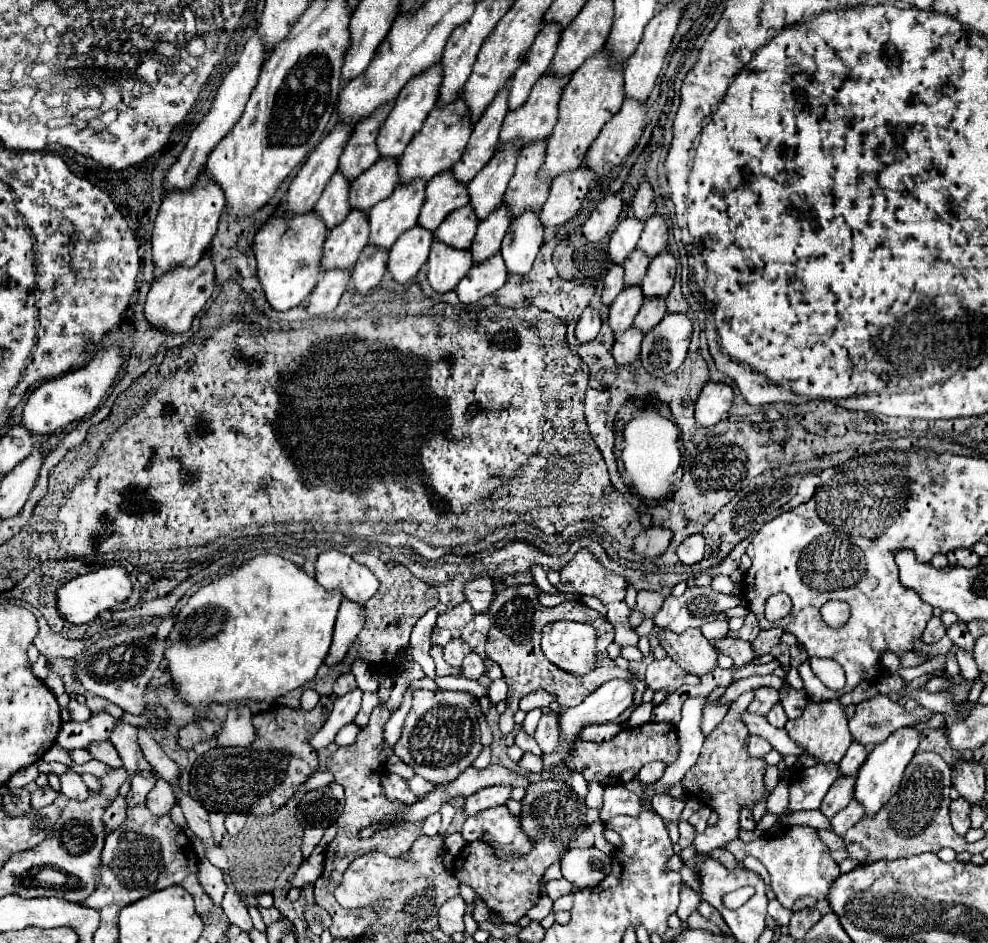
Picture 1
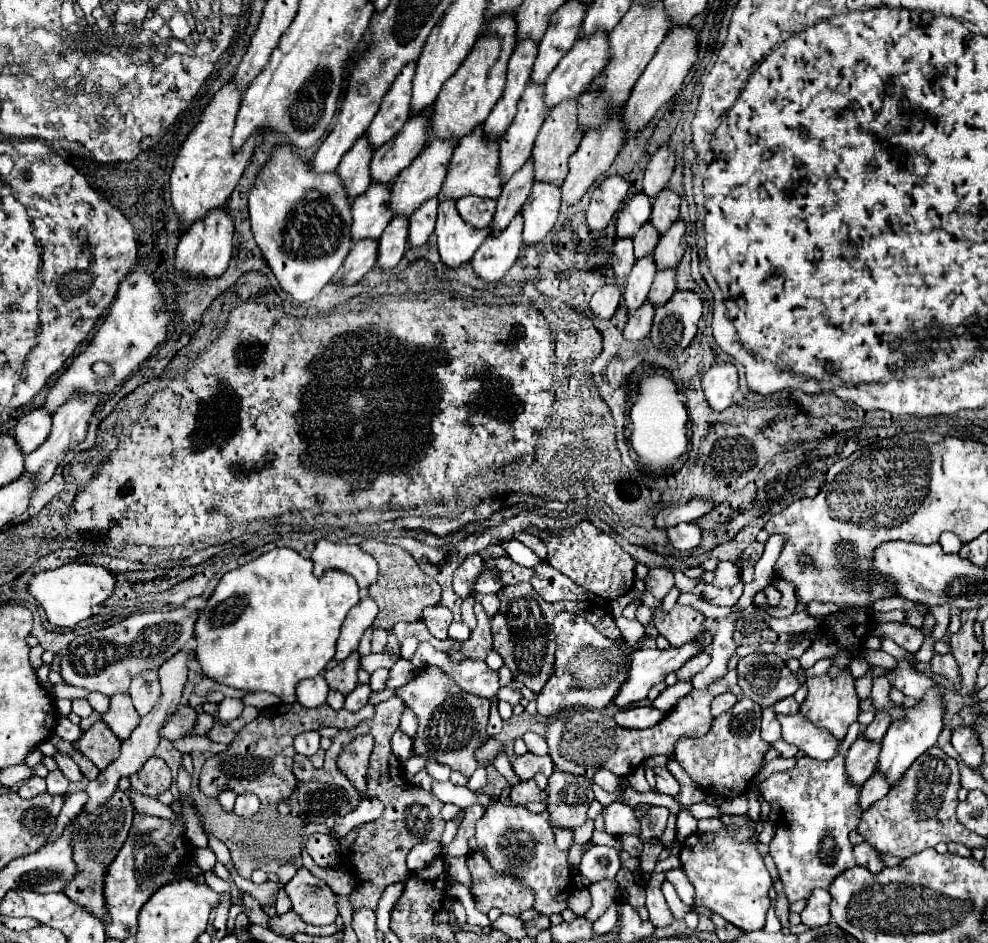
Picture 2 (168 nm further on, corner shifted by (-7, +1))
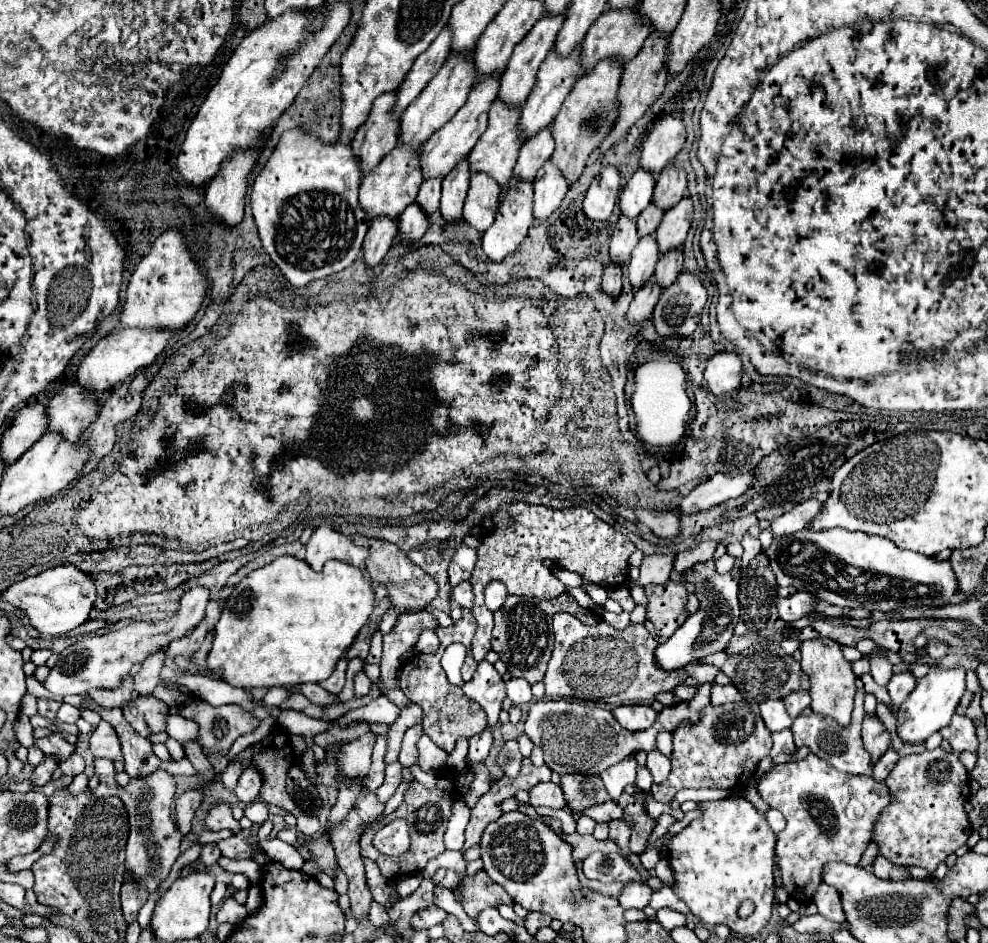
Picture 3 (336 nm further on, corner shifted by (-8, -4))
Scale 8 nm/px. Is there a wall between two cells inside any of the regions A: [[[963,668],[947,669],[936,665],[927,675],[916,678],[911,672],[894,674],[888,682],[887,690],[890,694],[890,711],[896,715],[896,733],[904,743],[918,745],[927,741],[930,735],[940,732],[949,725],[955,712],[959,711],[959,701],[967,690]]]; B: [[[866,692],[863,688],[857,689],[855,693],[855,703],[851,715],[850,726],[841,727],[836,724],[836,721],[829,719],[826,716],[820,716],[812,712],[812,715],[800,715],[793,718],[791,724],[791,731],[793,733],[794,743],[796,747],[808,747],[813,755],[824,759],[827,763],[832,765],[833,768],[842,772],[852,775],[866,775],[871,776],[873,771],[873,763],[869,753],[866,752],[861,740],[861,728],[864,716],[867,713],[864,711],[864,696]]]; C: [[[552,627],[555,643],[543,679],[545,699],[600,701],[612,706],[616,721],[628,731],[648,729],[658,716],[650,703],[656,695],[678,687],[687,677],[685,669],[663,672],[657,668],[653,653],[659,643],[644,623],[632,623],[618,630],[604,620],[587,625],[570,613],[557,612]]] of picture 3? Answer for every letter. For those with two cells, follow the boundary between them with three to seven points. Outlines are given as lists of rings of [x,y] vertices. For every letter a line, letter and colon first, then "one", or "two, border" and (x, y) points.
A: two, border (917, 679), (914, 688), (907, 695), (895, 714)
B: one
C: two, border (649, 703), (615, 705), (612, 707)

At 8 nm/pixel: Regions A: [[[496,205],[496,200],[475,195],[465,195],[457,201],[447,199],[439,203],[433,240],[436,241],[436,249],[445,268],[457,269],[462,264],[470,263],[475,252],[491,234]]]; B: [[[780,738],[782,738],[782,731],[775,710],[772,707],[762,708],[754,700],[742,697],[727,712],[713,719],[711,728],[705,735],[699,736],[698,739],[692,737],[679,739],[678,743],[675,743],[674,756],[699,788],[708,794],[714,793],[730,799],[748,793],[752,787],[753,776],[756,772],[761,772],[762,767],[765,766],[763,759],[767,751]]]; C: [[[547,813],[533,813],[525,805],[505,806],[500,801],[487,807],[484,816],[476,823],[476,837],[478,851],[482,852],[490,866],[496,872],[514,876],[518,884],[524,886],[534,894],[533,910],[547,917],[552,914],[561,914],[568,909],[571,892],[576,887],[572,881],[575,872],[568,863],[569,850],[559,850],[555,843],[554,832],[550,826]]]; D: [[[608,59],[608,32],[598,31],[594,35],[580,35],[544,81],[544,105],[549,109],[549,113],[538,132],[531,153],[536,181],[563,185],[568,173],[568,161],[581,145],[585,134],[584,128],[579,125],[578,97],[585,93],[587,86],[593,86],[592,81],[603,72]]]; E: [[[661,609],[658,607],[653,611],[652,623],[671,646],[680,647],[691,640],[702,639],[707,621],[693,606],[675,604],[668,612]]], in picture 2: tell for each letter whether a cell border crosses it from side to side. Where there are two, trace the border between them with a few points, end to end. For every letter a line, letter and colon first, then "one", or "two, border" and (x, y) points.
A: two, border (456, 201), (455, 206), (458, 213), (472, 226), (484, 227), (491, 224)
B: two, border (762, 708), (759, 734), (770, 745)
C: one
D: two, border (577, 98), (562, 100), (549, 109)
E: one

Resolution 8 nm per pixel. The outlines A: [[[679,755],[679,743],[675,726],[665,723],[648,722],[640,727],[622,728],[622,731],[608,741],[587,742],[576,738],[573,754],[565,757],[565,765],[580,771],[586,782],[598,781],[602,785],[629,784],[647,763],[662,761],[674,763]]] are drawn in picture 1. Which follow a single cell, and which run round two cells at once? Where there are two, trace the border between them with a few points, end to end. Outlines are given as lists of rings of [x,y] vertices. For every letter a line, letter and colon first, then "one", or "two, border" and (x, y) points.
A: one

